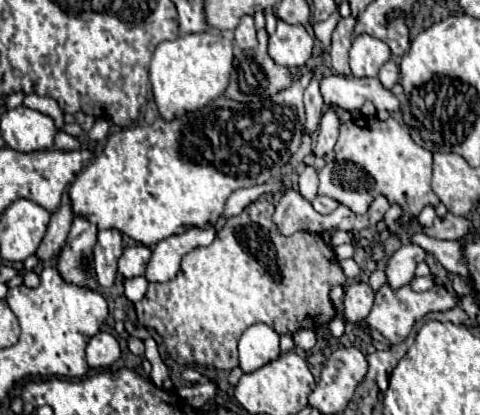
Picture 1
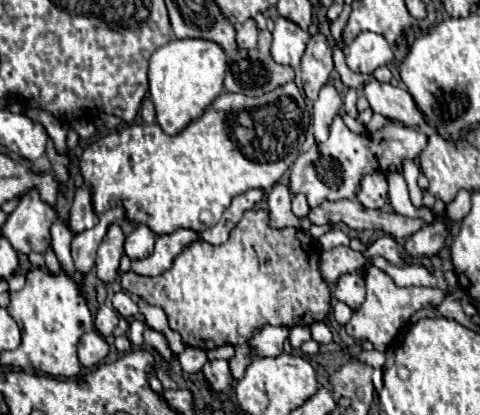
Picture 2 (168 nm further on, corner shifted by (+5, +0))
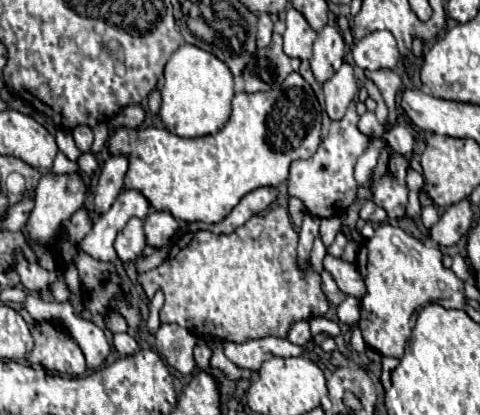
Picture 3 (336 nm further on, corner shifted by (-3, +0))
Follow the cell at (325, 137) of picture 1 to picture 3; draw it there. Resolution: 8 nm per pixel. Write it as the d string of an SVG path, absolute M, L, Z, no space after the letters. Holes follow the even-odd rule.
M342 64L342 68L324 82L324 98L326 98L326 112L330 120L342 120L348 104L356 96L356 78L350 64Z

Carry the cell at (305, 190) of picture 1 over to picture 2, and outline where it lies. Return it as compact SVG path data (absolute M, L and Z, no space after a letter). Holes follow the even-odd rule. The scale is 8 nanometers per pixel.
M296 194L296 196L292 198L292 212L294 212L296 216L300 216L300 218L308 216L310 206L308 206L308 202L306 202L306 198L304 198L302 194Z

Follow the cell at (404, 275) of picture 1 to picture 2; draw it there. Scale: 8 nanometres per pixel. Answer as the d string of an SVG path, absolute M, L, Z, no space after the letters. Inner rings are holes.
M434 222L434 224L426 224L424 228L420 228L416 234L412 234L406 242L406 252L410 256L416 258L424 258L424 256L434 256L438 254L448 238L448 226L446 222Z

